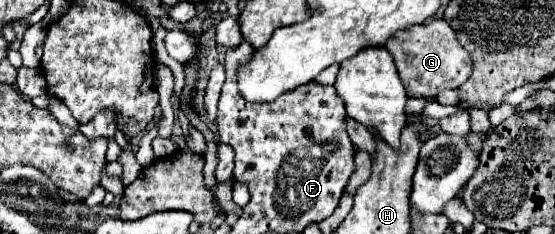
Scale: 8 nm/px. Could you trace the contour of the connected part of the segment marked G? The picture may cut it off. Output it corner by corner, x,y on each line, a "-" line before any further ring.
431,20
429,24
413,26
411,30
393,34
387,40
387,50
391,52
397,72
411,98
437,96
441,90
459,88
471,76
471,58
457,42
455,30
445,20

